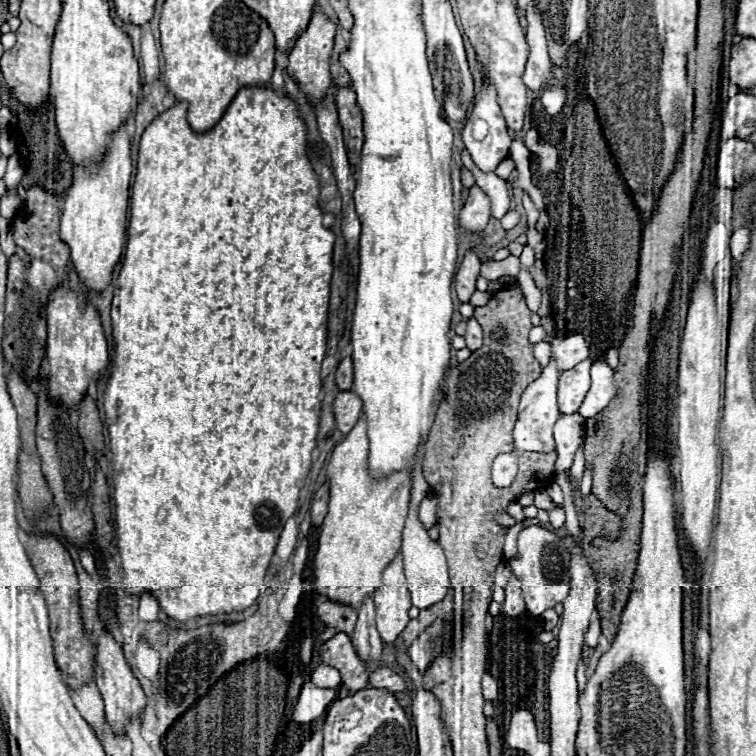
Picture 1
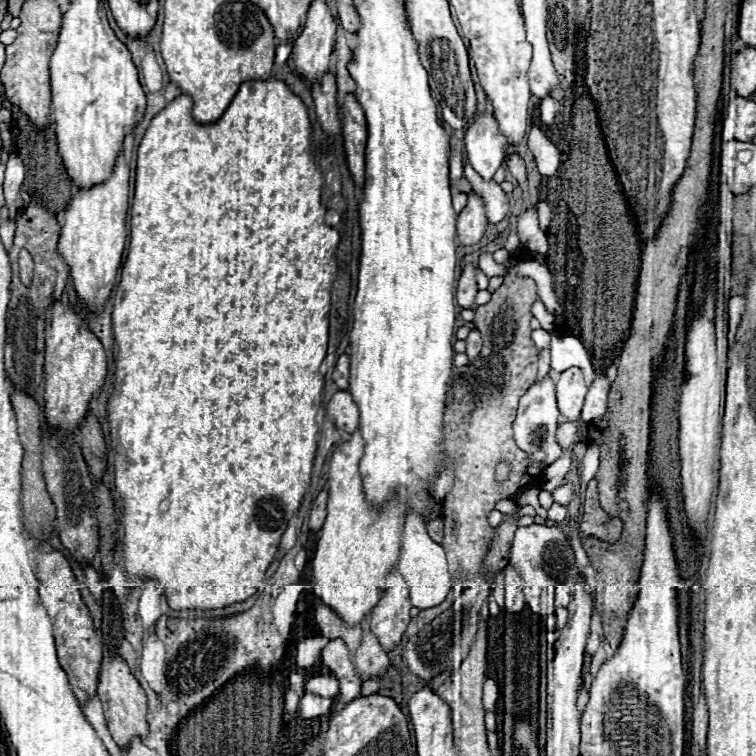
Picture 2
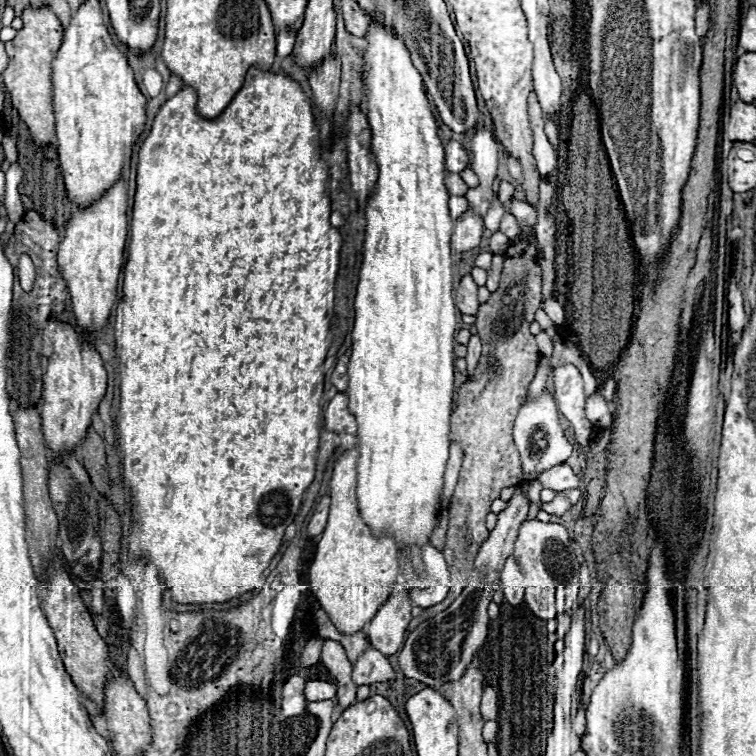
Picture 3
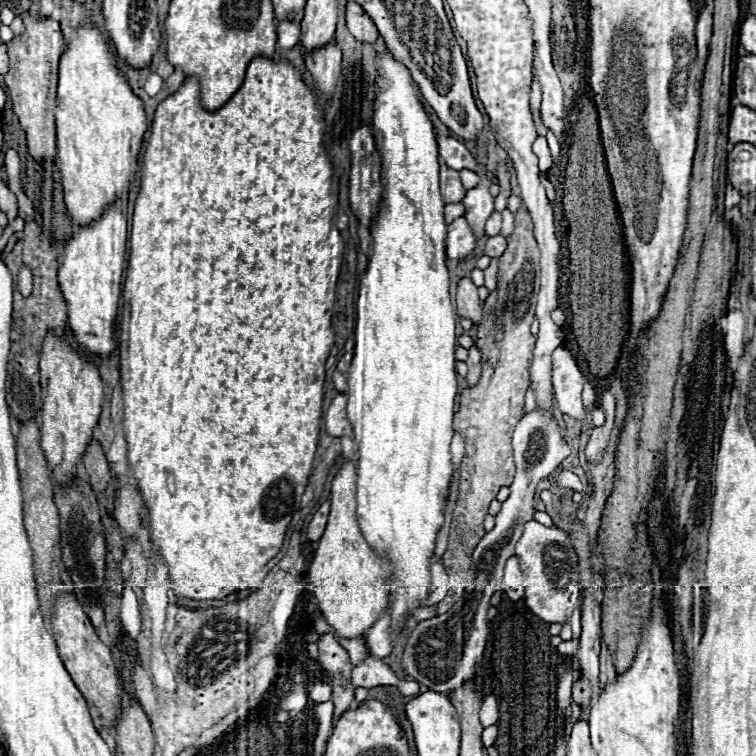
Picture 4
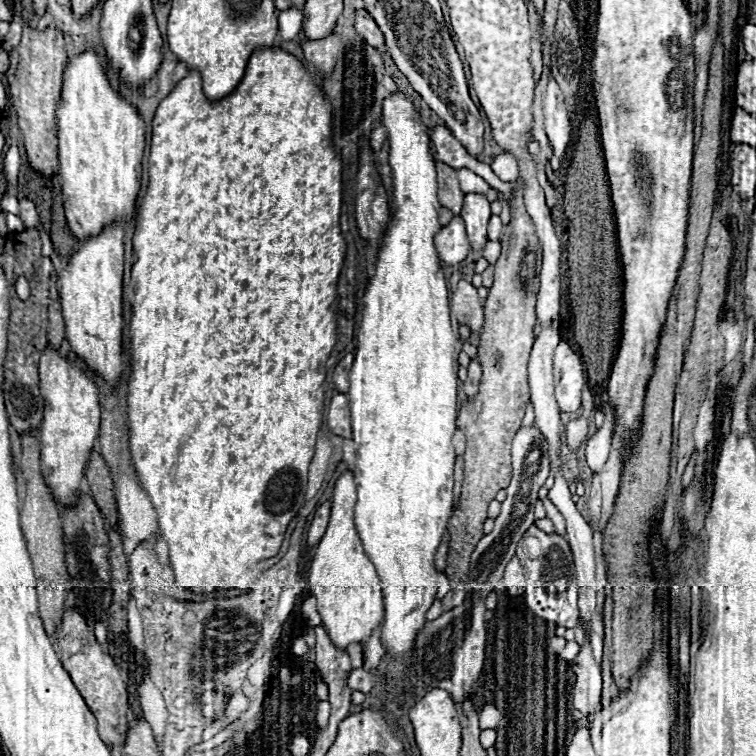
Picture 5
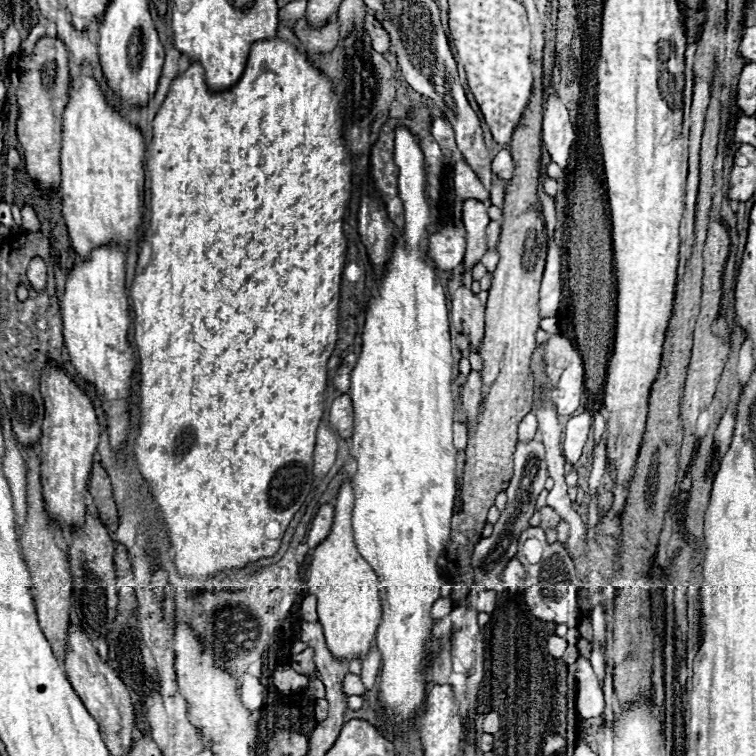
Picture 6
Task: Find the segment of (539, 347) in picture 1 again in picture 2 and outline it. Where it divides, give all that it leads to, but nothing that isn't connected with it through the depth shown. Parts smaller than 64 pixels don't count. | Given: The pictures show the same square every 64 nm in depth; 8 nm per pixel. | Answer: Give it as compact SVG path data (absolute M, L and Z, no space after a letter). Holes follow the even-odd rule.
M540 348L538 350L538 382L550 372L550 350L544 350Z

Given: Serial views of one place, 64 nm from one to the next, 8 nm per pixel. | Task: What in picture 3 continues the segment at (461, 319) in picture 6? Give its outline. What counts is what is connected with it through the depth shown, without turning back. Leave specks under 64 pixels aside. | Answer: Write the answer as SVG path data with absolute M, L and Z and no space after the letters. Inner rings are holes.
M472 274L462 276L460 286L456 290L456 306L462 314L476 314L478 312L478 286L472 280Z

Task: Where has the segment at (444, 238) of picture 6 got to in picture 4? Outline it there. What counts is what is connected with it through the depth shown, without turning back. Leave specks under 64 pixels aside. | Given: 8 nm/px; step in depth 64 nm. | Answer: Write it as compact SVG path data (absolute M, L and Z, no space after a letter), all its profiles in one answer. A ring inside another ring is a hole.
M464 216L456 218L448 226L448 236L446 236L446 256L450 260L460 260L468 256L476 248L478 238L474 236L468 220Z

